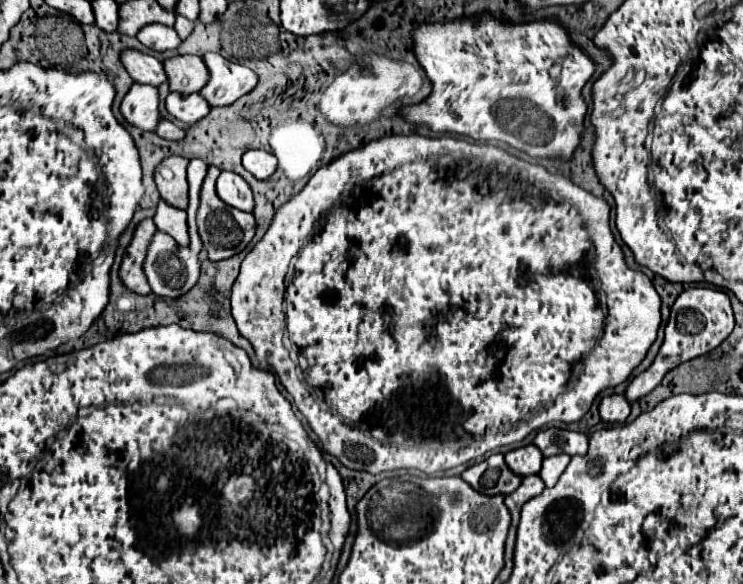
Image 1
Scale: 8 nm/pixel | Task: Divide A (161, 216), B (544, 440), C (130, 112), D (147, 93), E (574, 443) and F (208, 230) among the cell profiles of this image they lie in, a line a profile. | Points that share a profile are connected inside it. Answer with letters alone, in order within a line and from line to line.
A
B E
C D
F

